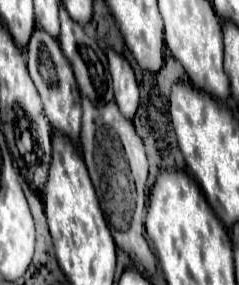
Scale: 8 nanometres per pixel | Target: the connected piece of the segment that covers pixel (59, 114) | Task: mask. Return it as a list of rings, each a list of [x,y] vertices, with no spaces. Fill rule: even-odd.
[[[37,28],[31,34],[29,46],[27,46],[27,68],[41,96],[43,110],[45,110],[49,124],[53,126],[53,130],[67,136],[79,148],[81,146],[81,138],[79,138],[81,134],[81,94],[77,88],[73,70],[69,68],[69,60],[65,60],[57,40],[53,40],[53,36],[49,36],[47,32],[41,32],[41,28]]]

